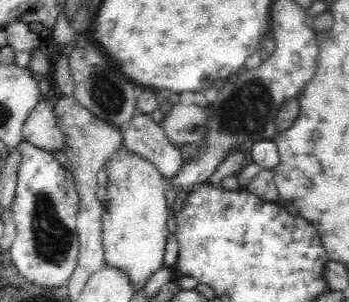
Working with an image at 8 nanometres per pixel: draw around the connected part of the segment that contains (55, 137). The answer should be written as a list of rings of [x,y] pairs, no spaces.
[[[45,98],[37,103],[24,121],[22,137],[51,154],[59,149],[67,151],[67,147],[64,147],[64,133],[57,125],[54,108]]]

